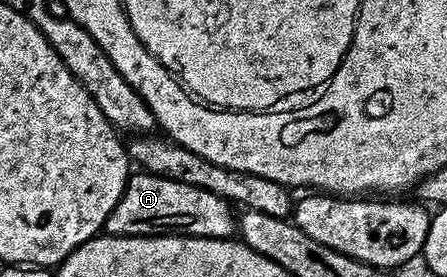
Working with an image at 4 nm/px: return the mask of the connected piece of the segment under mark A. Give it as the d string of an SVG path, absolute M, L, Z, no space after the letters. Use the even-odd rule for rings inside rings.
M135 172L128 177L121 200L117 200L113 212L109 212L105 230L118 238L150 238L157 234L174 234L185 238L231 238L237 230L237 214L232 203L221 196L213 196L213 192L205 192L205 188L193 188L193 184L169 180L165 176Z

